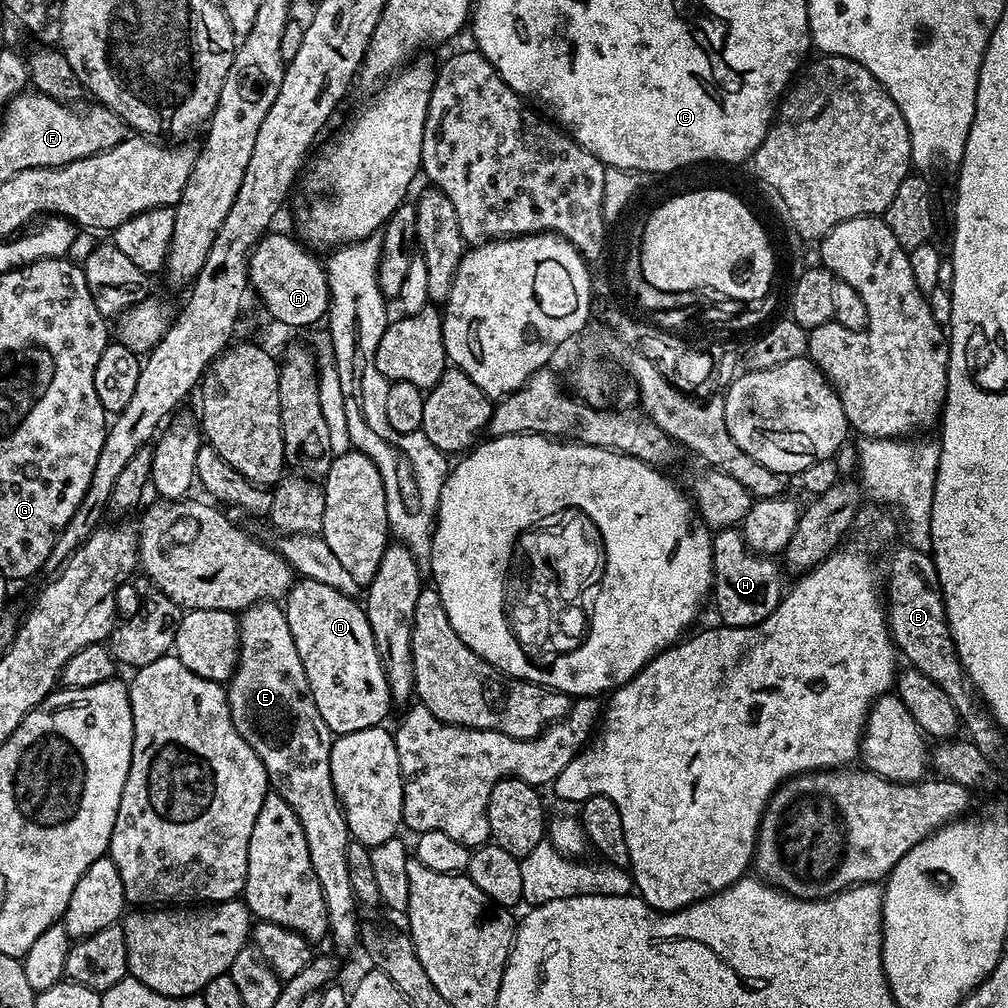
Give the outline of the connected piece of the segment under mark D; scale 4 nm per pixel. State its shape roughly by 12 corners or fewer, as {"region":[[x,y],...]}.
{"region":[[300,578],[282,604],[336,736],[394,708],[367,611]]}

